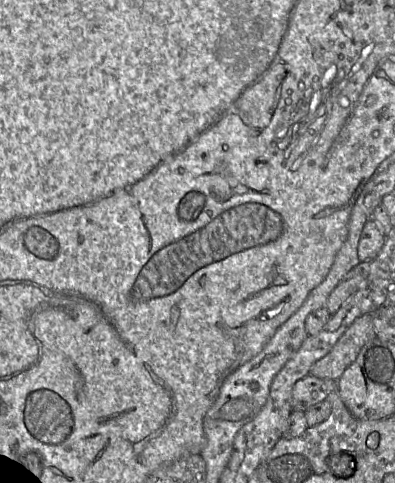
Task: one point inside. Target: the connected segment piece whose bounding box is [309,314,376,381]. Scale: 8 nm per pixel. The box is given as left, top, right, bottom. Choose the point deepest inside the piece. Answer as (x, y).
(332, 366)

